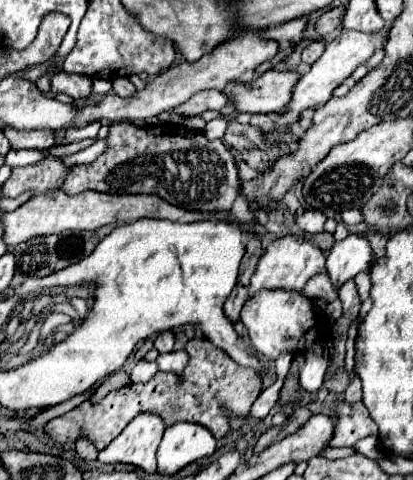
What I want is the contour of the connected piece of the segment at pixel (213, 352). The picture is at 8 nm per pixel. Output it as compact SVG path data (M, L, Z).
M192 339L186 345L190 355L190 363L184 373L178 377L176 373L156 373L148 383L128 383L126 387L108 393L100 403L84 401L62 417L48 421L46 433L50 433L58 443L76 441L80 435L86 435L98 449L104 449L120 431L142 411L160 413L164 421L170 425L178 421L194 421L212 431L216 439L224 437L230 431L228 413L234 417L246 417L252 403L260 395L262 379L254 369L236 365L228 353L214 347L206 339Z

